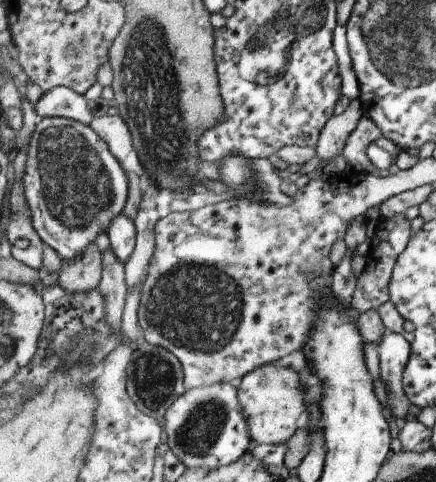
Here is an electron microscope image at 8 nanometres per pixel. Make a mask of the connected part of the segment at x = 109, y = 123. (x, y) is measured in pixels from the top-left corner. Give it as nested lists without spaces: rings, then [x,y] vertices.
[[[121,113],[115,115],[102,115],[95,117],[89,124],[107,141],[110,151],[119,162],[125,162],[125,158],[133,152],[134,138]]]

